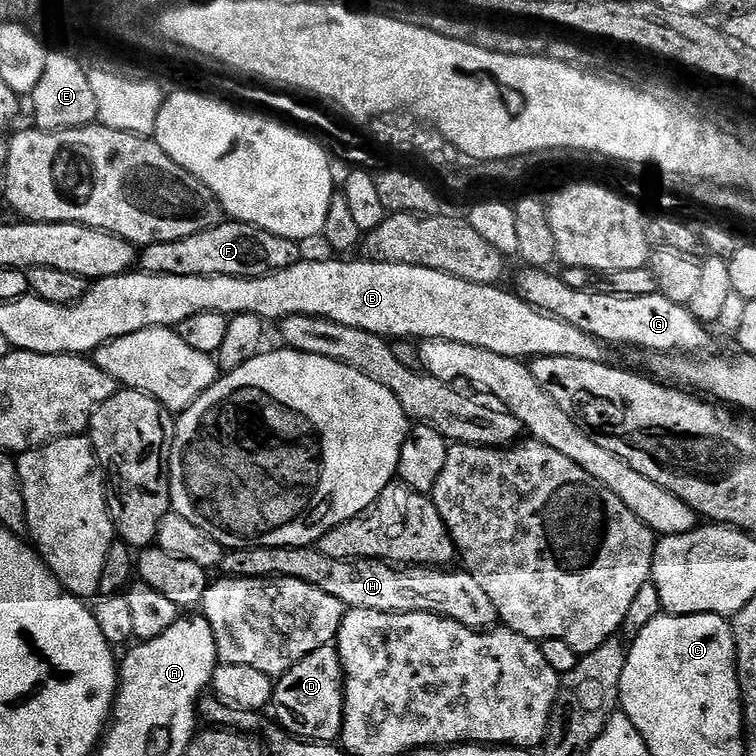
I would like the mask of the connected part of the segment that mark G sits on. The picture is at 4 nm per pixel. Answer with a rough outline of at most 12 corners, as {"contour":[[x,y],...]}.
{"contour":[[525,267],[515,291],[605,346],[700,354],[709,329],[660,291],[574,290]]}

